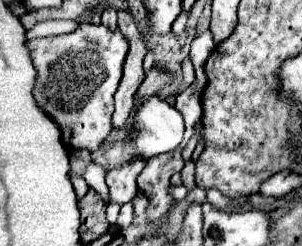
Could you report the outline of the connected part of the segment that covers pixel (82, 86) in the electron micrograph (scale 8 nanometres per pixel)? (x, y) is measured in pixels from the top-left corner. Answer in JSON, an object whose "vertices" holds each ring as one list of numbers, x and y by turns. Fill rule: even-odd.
{"vertices":[[79,23,69,35,31,39,27,47,37,69,33,97,39,107,61,127,67,147,85,149,89,153,97,151,113,127,113,95,121,81,121,65,129,51,127,39,119,29,111,31,105,25]]}

